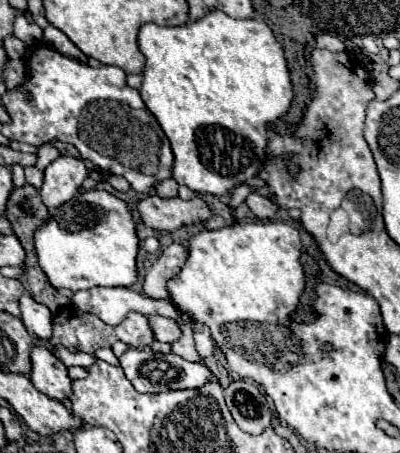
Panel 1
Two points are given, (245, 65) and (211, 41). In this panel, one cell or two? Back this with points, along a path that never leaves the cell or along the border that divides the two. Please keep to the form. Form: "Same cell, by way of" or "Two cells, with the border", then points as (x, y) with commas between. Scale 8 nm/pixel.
Same cell, by way of (240, 66)

